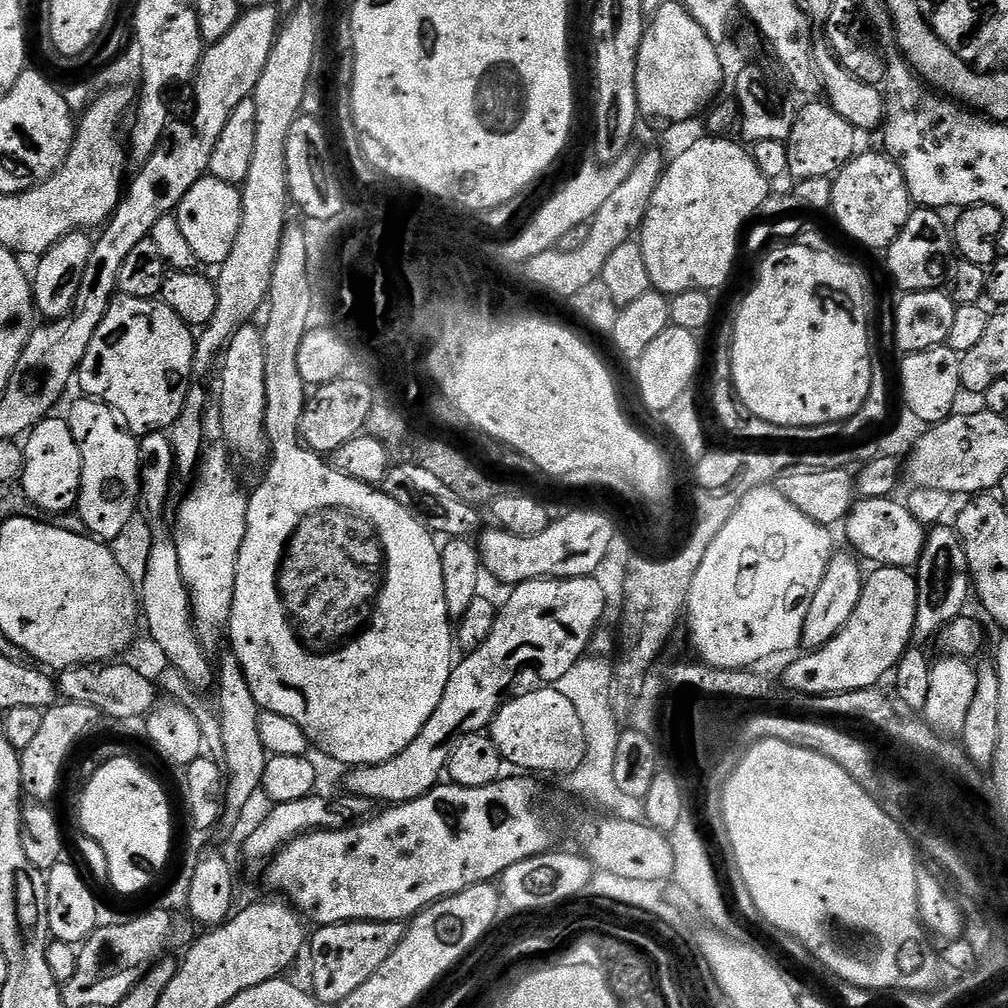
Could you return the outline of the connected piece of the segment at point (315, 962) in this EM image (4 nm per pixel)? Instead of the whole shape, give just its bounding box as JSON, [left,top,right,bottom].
[310,920,405,1006]

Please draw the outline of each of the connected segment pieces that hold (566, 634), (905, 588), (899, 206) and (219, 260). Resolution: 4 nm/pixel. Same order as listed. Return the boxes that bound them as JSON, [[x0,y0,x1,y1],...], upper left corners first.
[[346,576,605,806],[780,567,918,698],[831,152,914,249],[174,174,242,265]]

